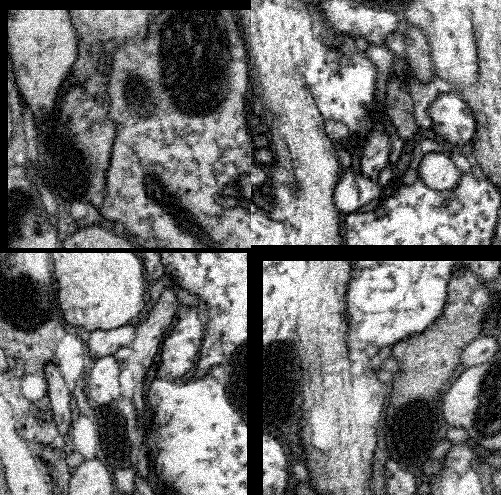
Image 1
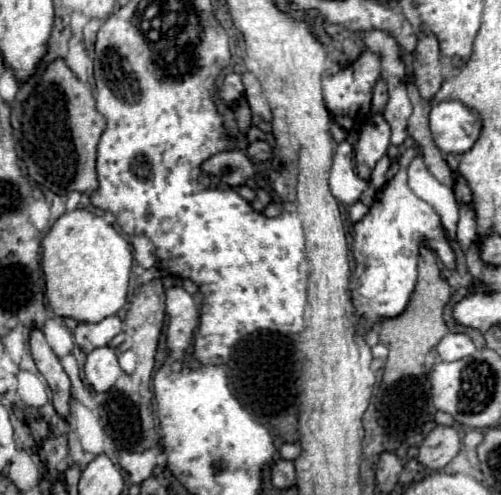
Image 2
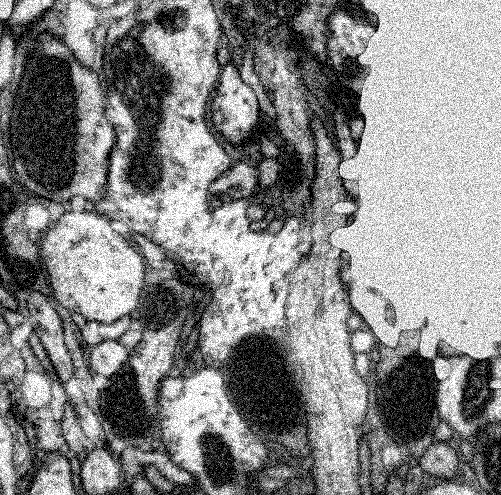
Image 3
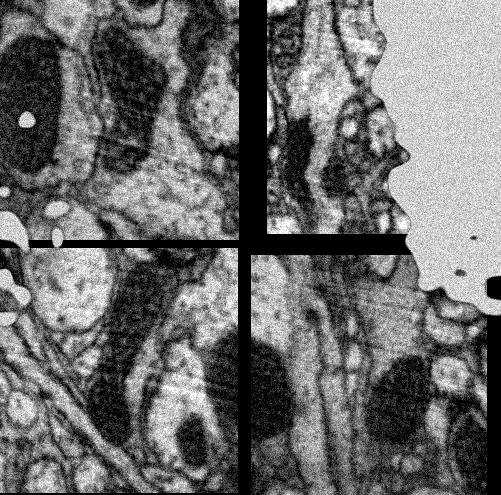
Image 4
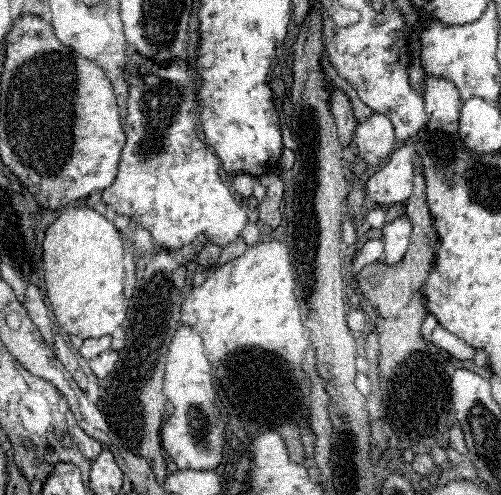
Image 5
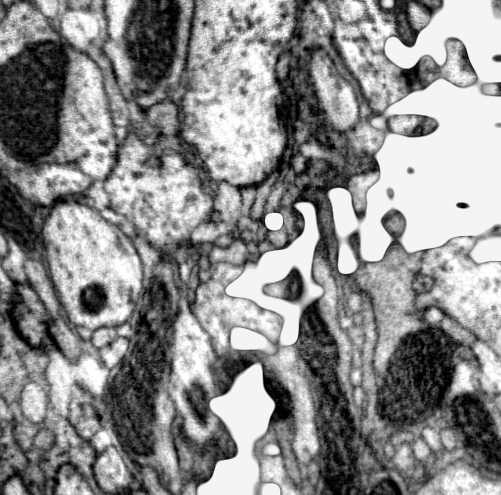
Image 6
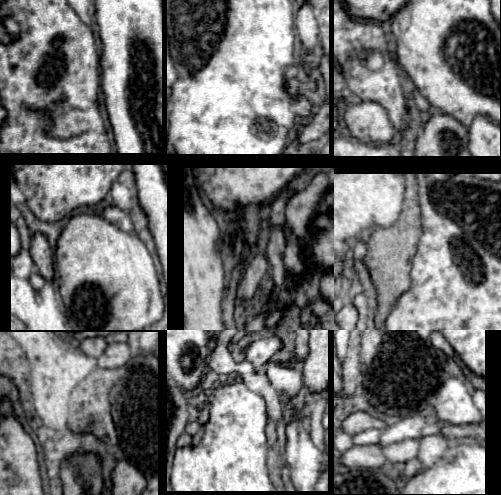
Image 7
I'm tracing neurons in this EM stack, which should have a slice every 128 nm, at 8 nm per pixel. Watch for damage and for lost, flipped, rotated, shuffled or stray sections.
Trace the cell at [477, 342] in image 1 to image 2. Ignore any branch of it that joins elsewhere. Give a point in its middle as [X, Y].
[456, 346]

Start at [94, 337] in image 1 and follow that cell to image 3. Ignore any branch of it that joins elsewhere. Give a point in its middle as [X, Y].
[95, 332]

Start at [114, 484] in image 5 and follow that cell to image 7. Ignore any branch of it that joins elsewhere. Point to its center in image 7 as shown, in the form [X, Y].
[130, 485]

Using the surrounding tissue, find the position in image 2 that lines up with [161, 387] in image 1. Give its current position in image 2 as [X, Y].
[163, 375]

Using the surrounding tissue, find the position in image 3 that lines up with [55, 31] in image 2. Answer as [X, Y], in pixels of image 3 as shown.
[60, 23]

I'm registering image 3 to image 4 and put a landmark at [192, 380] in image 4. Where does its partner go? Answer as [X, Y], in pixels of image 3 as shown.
[209, 387]

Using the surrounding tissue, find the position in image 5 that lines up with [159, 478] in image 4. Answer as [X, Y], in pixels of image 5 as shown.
[171, 480]

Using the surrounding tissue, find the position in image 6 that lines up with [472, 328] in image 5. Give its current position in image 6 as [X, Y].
[476, 309]

